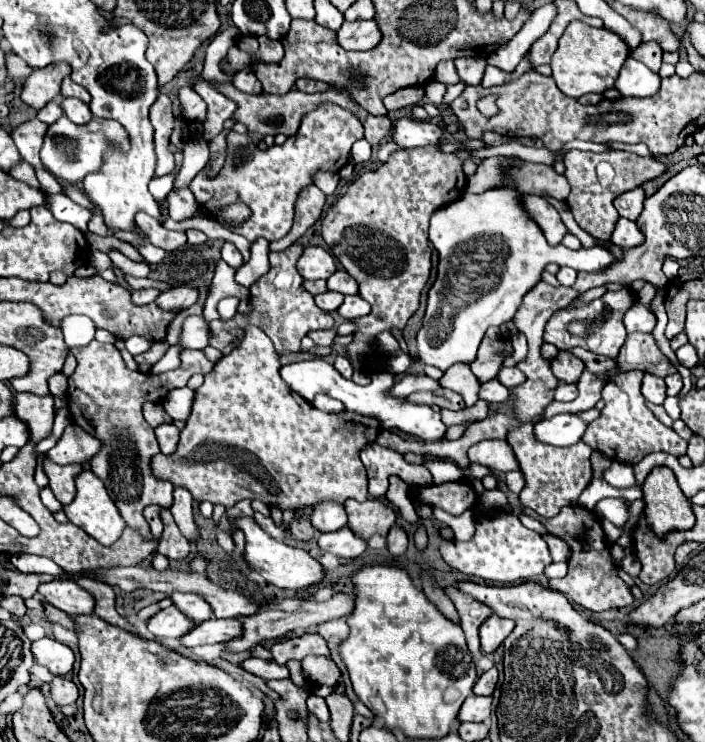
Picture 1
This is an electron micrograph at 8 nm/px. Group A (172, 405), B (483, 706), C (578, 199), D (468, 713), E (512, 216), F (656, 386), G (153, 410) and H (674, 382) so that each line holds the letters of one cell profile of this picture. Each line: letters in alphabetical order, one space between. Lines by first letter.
A
B D
C
E
F
G
H

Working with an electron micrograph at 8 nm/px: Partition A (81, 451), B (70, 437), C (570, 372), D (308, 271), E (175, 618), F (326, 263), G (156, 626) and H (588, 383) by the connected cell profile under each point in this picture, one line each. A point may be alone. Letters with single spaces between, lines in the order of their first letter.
A B
C
D F
E G
H

